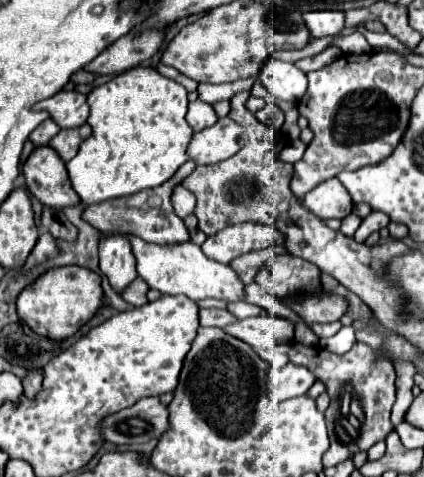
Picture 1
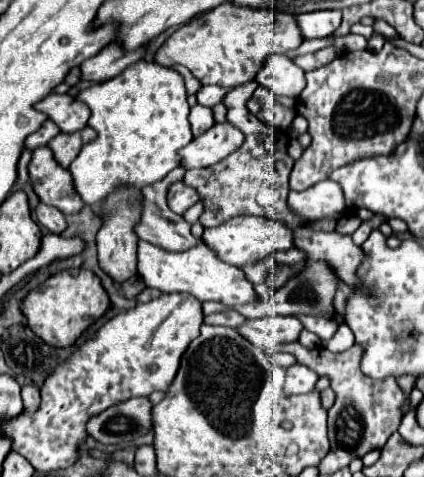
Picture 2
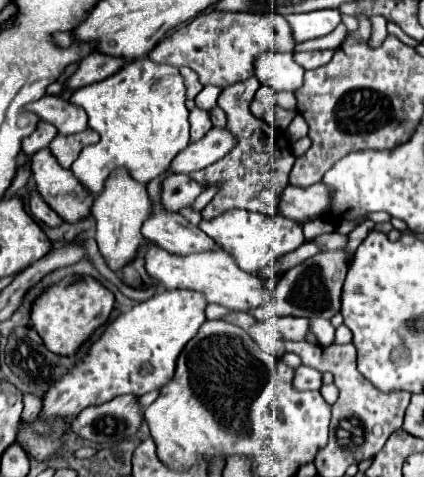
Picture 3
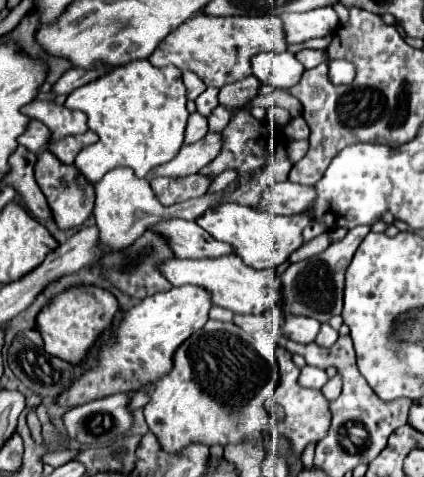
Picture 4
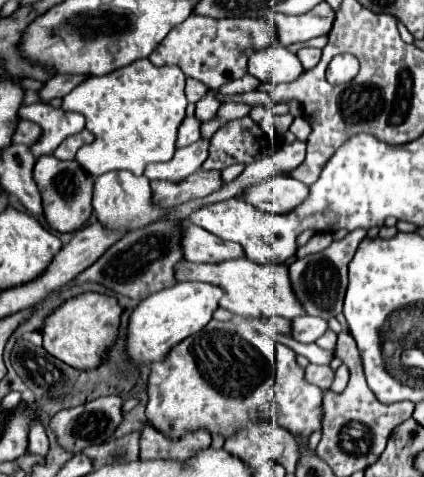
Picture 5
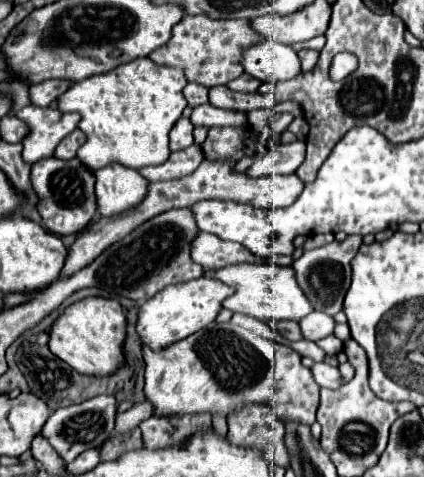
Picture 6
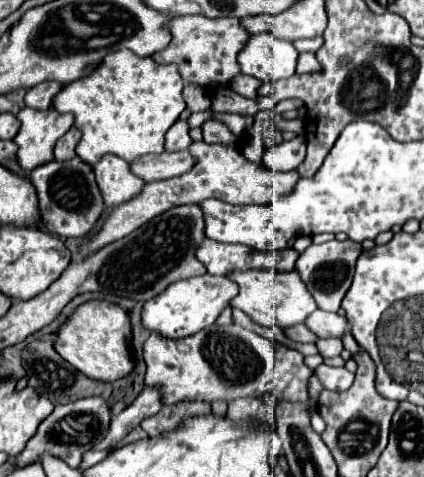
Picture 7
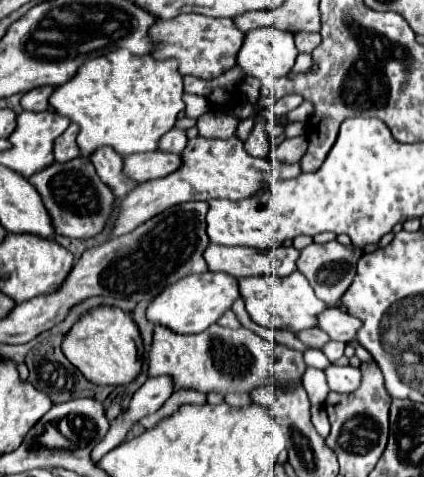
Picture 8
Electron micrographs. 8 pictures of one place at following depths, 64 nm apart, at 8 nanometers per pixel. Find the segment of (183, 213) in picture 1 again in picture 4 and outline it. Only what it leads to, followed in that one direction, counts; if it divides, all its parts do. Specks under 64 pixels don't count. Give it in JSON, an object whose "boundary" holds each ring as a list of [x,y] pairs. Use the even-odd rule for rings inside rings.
{"boundary":[[[202,174],[178,178],[178,180],[154,178],[154,194],[158,194],[158,200],[164,206],[172,206],[206,194],[212,182],[214,182],[214,176],[202,176]]]}

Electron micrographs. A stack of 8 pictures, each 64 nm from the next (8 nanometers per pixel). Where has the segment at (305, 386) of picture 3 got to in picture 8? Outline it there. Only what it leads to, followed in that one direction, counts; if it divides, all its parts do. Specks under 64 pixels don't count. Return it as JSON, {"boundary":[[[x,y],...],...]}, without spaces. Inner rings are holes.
{"boundary":[[[332,364],[330,368],[324,370],[324,374],[326,374],[330,390],[334,390],[334,392],[348,394],[348,392],[354,392],[356,388],[360,388],[360,368]]]}

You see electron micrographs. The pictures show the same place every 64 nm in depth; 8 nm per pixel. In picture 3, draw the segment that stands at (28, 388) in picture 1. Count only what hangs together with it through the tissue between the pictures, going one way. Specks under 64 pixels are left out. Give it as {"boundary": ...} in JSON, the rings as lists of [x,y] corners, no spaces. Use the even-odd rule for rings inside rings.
{"boundary":[[[24,394],[24,412],[22,412],[22,420],[28,424],[36,424],[38,414],[42,410],[42,400],[32,396],[32,394]]]}

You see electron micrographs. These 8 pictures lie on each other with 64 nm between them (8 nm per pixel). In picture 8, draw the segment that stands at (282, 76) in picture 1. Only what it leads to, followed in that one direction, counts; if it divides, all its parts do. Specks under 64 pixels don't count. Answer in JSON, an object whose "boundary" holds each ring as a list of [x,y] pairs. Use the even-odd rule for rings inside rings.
{"boundary":[[[254,28],[244,36],[238,66],[246,76],[284,76],[292,70],[298,50],[294,36],[278,28]]]}

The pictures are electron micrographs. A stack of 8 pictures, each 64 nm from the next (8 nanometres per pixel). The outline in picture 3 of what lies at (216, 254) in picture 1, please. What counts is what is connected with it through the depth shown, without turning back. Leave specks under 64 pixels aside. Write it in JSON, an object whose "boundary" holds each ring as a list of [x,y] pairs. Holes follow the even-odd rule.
{"boundary":[[[236,208],[232,212],[224,212],[224,216],[216,216],[216,220],[202,220],[200,228],[226,252],[230,252],[236,264],[246,272],[258,272],[282,258],[284,254],[302,246],[302,222],[284,218],[280,214],[272,218],[260,212],[256,214]]]}

